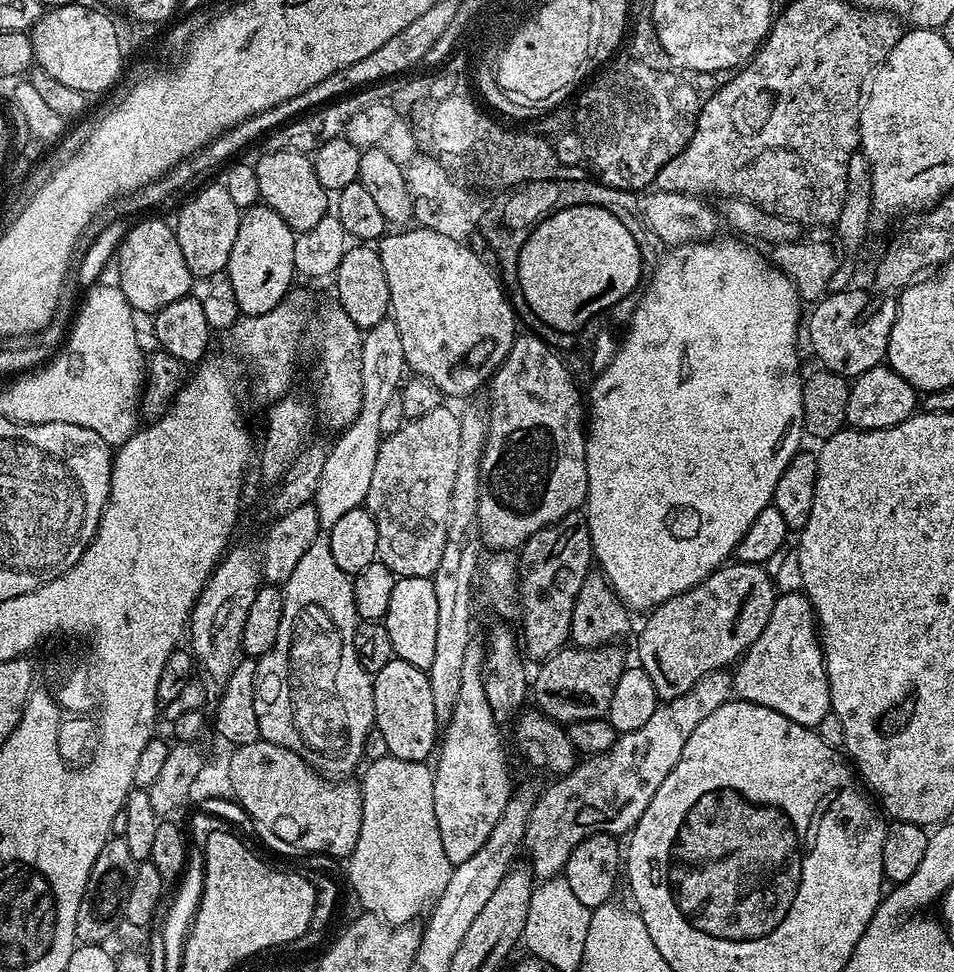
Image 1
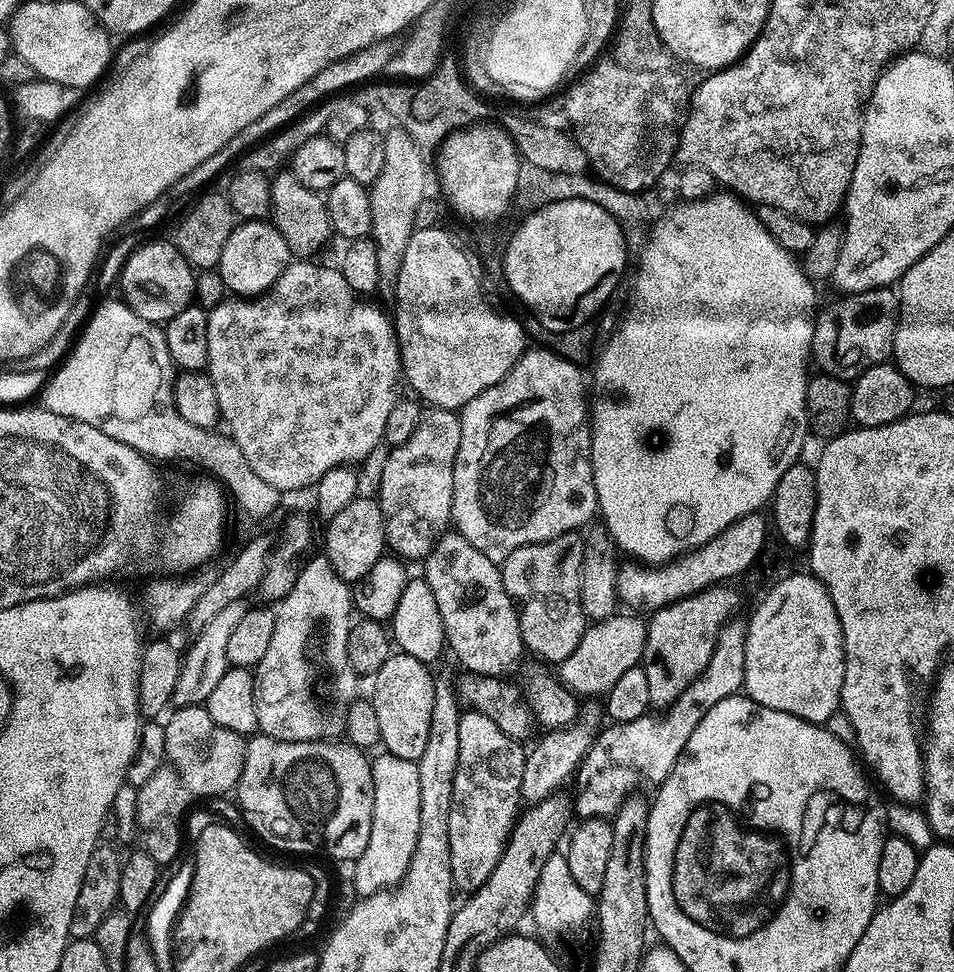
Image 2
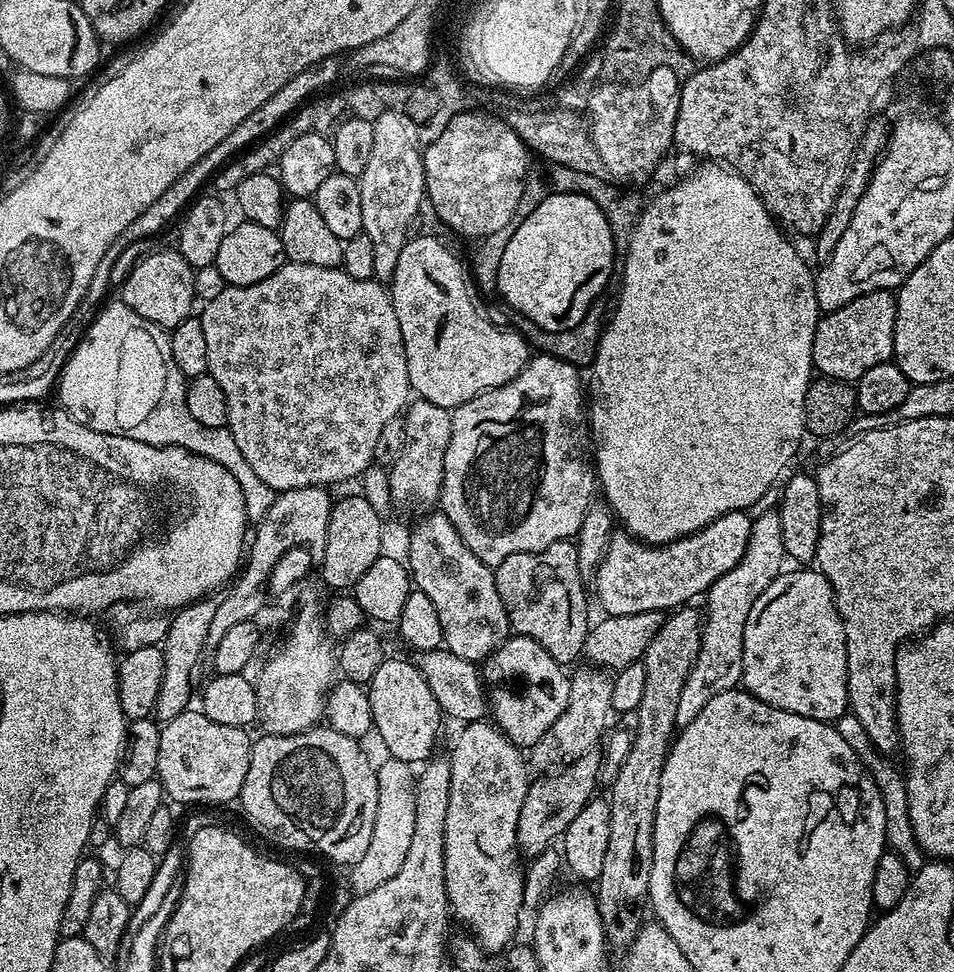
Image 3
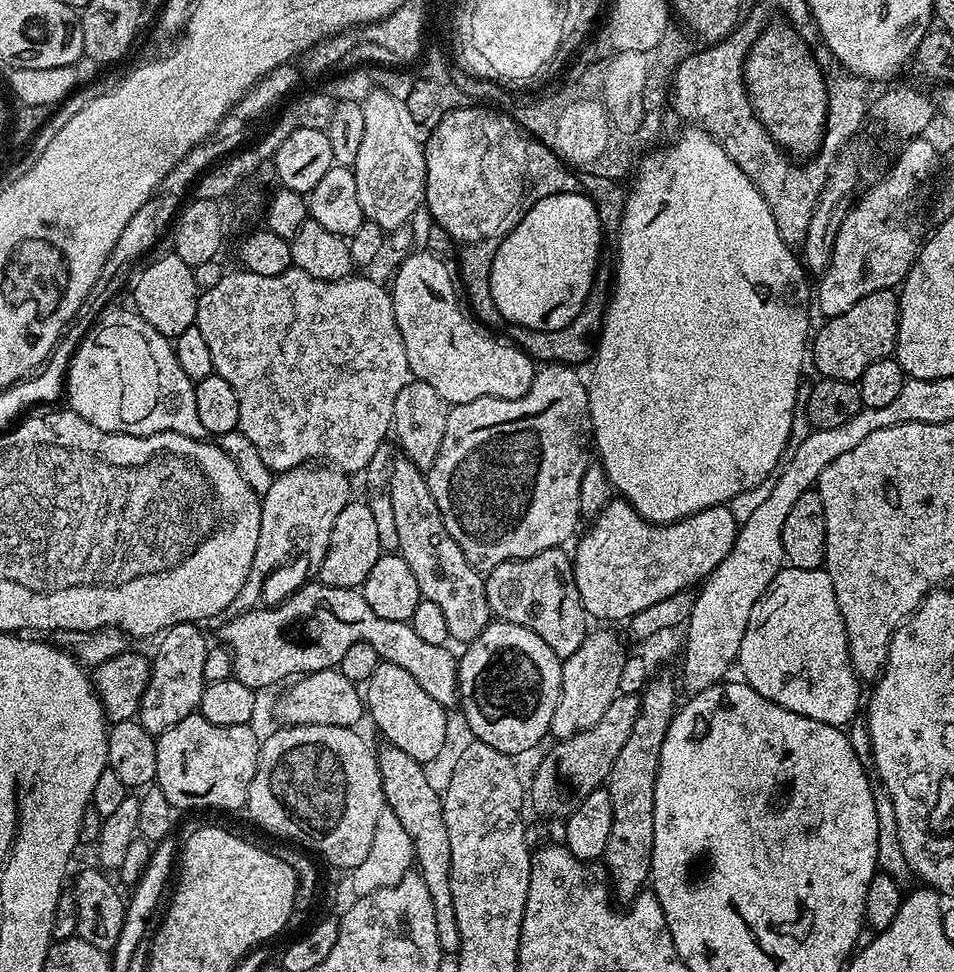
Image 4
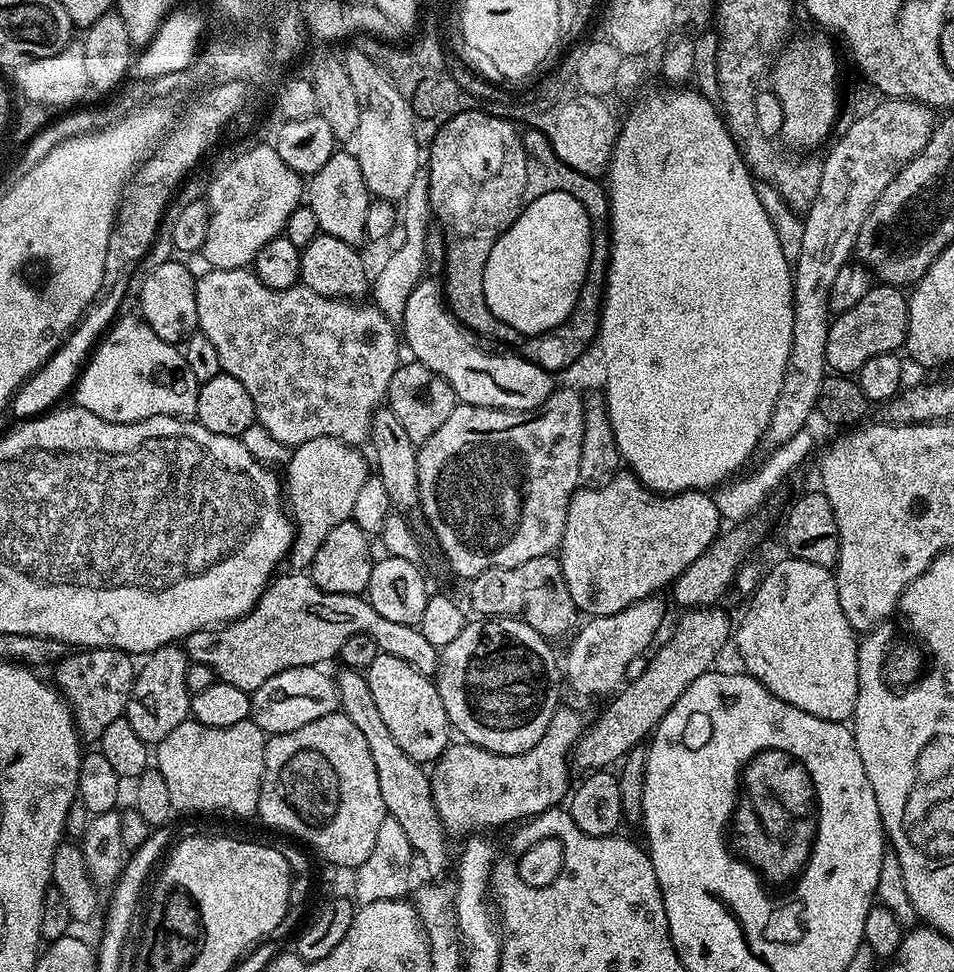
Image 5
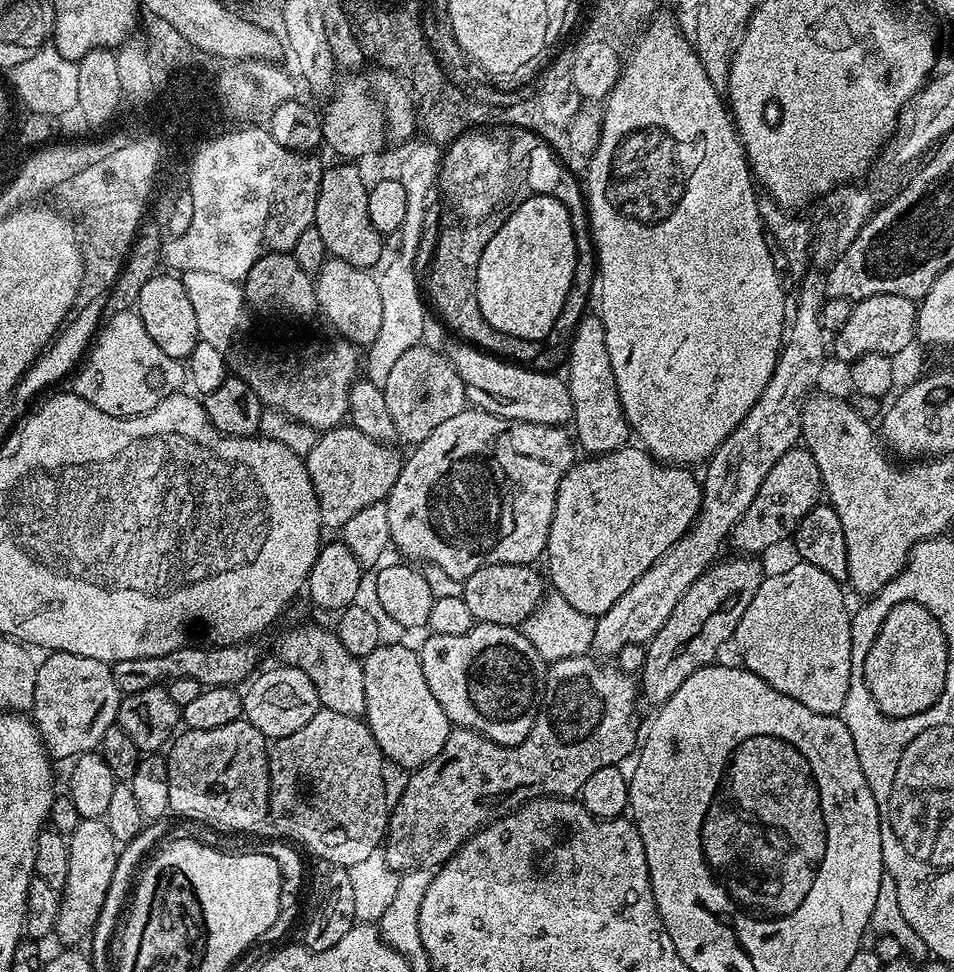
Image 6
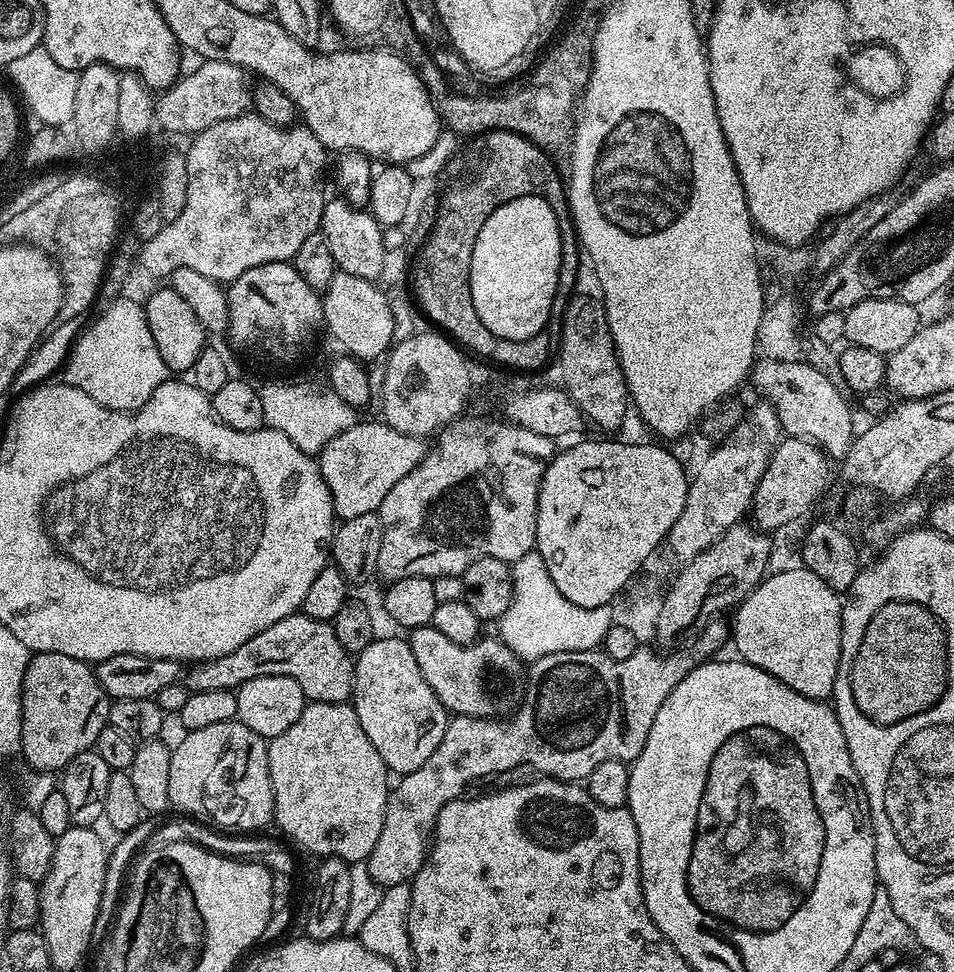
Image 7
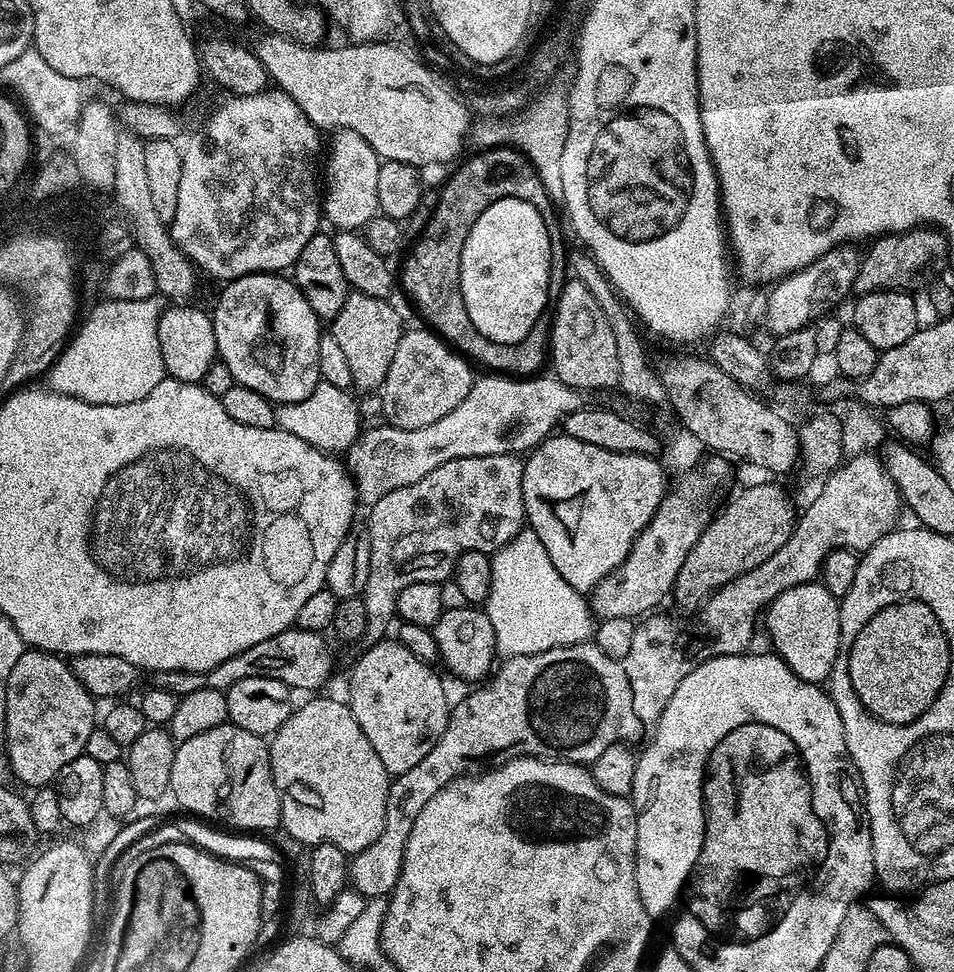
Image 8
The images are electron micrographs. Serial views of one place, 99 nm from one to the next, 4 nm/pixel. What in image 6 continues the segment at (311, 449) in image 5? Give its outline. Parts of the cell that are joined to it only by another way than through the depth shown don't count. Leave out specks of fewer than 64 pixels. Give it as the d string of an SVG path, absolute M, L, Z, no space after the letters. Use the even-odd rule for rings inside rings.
M350 424L319 435L304 461L319 499L321 521L325 527L336 529L342 528L359 510L387 499L403 468L402 456L391 445L362 434Z

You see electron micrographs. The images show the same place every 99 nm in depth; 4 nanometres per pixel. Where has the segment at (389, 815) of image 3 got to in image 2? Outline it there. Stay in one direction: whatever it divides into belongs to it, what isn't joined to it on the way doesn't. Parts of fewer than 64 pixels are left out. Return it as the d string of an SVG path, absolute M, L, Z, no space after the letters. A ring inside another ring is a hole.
M380 754L372 760L374 778L374 814L370 826L370 842L354 862L356 896L373 896L375 892L392 890L408 873L414 848L418 842L420 803L418 795L418 766L416 761Z

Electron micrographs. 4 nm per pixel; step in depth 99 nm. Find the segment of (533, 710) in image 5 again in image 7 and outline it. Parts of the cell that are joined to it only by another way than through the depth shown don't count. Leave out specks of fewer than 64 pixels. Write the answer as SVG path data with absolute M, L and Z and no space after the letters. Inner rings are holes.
M425 626L414 628L406 636L414 662L422 670L422 678L434 690L440 703L457 716L508 718L520 707L526 687L526 668L520 657L503 640L477 638L471 644L450 642L442 630Z

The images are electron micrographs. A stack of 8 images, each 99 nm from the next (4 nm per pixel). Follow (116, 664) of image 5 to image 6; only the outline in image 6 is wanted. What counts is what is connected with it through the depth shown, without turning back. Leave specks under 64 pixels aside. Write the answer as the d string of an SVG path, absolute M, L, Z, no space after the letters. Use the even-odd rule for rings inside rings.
M48 652L45 657L44 661L36 664L36 685L32 695L30 719L49 757L56 762L68 762L81 756L83 752L94 752L100 748L103 734L116 724L122 693L114 682L112 664L107 660L82 658L82 654L69 652Z

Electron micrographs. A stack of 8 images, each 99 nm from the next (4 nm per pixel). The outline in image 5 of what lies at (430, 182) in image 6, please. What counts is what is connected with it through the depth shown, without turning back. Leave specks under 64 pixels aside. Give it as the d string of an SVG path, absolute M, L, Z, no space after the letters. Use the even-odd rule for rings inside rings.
M419 172L407 194L405 194L400 204L400 222L404 226L407 233L407 241L403 245L403 249L394 252L385 257L385 262L381 266L377 276L372 280L370 290L373 303L376 308L382 310L386 314L388 320L393 322L401 321L404 317L406 308L406 298L413 292L416 286L424 276L424 256L425 256L425 238L426 230L432 223L434 216L432 205L429 202L429 180L427 173Z

